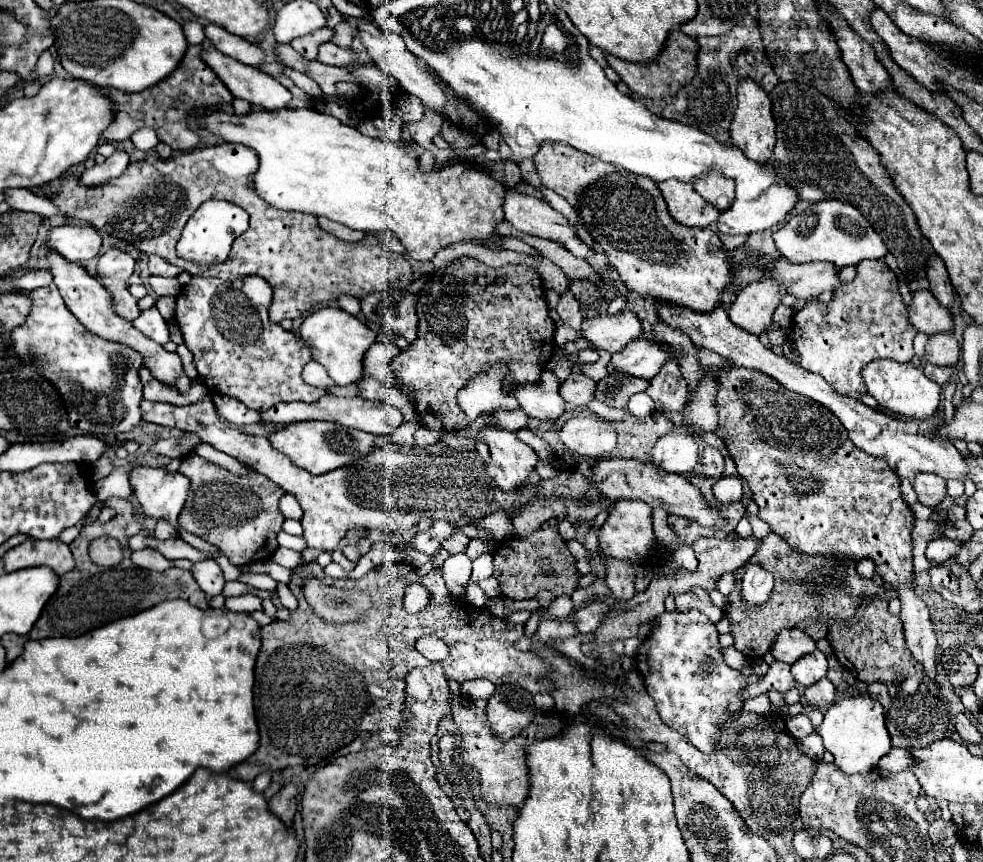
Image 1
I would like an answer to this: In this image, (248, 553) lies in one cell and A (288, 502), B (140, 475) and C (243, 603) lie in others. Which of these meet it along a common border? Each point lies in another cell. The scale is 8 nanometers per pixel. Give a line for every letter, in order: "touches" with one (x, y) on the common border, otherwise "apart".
A: touches (279, 506)
B: touches (183, 508)
C: apart

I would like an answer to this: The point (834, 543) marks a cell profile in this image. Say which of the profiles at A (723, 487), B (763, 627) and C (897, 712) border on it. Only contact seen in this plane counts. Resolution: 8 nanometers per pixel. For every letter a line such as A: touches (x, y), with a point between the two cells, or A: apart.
A: touches (740, 477)
B: touches (809, 553)
C: touches (929, 693)

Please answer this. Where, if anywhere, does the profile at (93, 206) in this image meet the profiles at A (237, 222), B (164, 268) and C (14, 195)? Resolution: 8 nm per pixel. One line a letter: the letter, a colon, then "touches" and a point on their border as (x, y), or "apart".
A: touches (230, 245)
B: touches (167, 260)
C: touches (50, 200)

